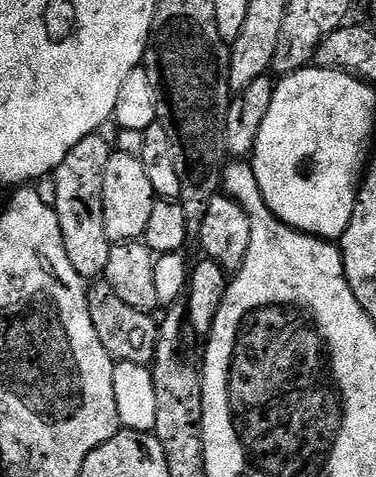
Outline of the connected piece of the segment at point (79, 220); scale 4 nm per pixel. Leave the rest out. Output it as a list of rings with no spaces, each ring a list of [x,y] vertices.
[[[98,133],[83,137],[67,157],[58,165],[51,178],[55,181],[58,197],[57,216],[59,229],[63,233],[63,245],[75,273],[84,276],[87,269],[84,263],[104,265],[111,246],[105,235],[105,218],[103,217],[103,173],[111,154],[111,143]]]

